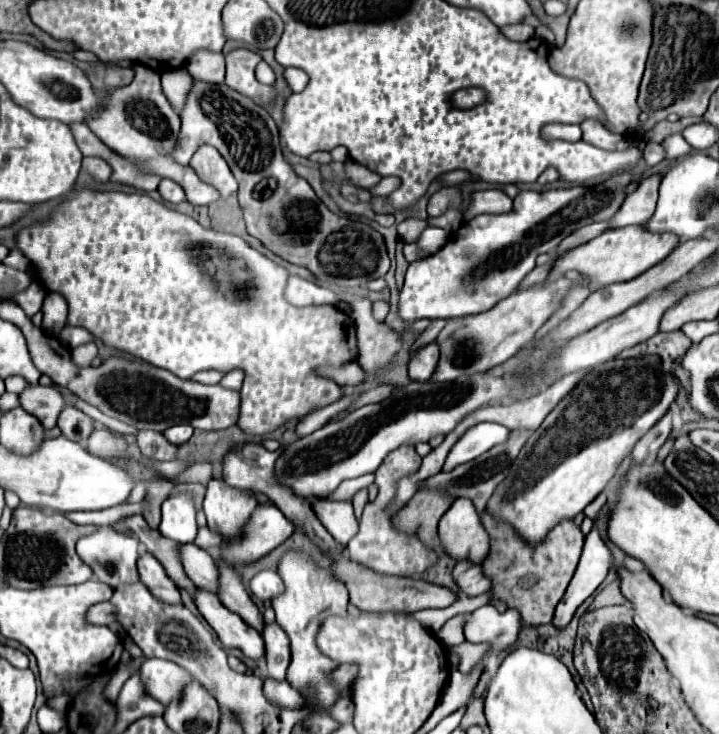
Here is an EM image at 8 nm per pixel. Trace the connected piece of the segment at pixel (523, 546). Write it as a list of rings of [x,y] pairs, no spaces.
[[[489,510],[481,514],[487,532],[491,534],[491,552],[483,564],[485,574],[493,582],[493,596],[503,598],[509,608],[517,608],[523,618],[523,626],[541,626],[553,620],[555,606],[563,598],[575,568],[581,558],[585,544],[585,534],[575,524],[575,520],[561,520],[541,542],[529,544],[521,538],[513,526],[495,520]]]

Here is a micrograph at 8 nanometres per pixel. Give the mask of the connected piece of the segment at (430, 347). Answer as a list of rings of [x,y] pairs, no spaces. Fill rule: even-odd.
[[[427,344],[425,348],[421,348],[409,362],[409,378],[411,380],[419,380],[419,382],[427,382],[439,364],[439,348],[437,344]]]

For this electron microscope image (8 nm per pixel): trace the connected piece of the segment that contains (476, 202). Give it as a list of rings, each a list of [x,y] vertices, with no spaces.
[[[481,190],[481,192],[473,192],[471,194],[471,204],[467,208],[467,212],[463,214],[463,224],[467,224],[471,218],[479,216],[479,214],[501,214],[501,212],[509,212],[513,206],[513,200],[501,192],[501,190]]]

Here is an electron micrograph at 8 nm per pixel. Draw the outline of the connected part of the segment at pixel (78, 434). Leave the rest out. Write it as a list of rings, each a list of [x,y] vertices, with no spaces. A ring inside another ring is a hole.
[[[67,406],[63,408],[57,426],[61,428],[63,436],[71,438],[73,442],[85,442],[93,432],[93,418],[73,406]]]

